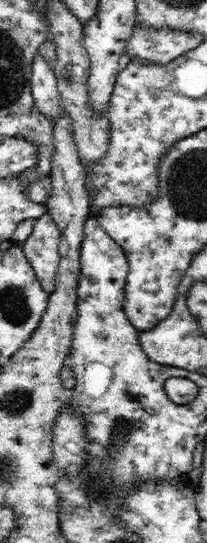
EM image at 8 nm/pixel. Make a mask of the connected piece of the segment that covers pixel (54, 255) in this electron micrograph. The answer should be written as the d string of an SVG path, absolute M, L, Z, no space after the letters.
M49 212L37 218L32 233L21 244L22 250L41 281L47 294L57 286L57 264L59 264L58 226Z

